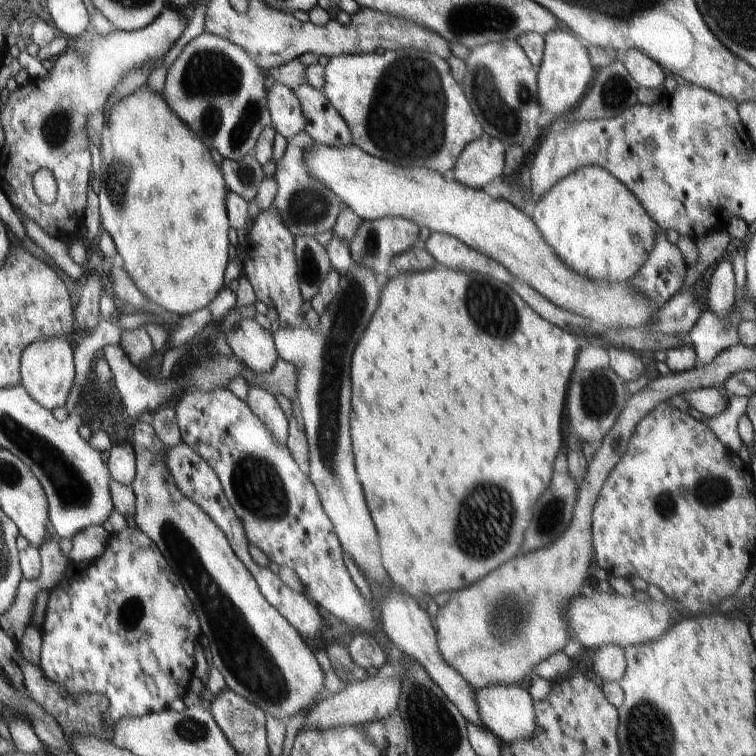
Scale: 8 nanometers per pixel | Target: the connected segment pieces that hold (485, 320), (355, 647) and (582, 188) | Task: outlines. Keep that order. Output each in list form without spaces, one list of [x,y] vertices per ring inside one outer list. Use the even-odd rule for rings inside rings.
[[[440,266],[424,272],[399,273],[382,285],[379,306],[374,311],[364,336],[355,346],[356,350],[351,358],[354,386],[350,430],[355,469],[376,527],[382,566],[398,592],[406,592],[406,596],[412,596],[416,600],[426,595],[434,598],[443,592],[456,592],[476,584],[500,564],[516,556],[522,546],[522,534],[532,518],[532,508],[542,496],[542,492],[546,492],[546,488],[550,486],[554,474],[554,460],[561,454],[562,414],[566,390],[576,367],[579,350],[586,344],[595,344],[595,339],[595,331],[592,339],[588,340],[553,326],[538,316],[509,284],[480,273],[463,273]]]
[[[358,632],[358,634],[348,644],[352,660],[364,668],[382,668],[386,664],[386,656],[383,655],[383,648],[370,635],[370,633]]]
[[[584,166],[560,179],[536,201],[530,218],[546,244],[550,244],[550,248],[556,252],[556,256],[582,278],[590,278],[594,282],[629,281],[650,258],[654,240],[661,231],[634,193],[600,166]]]

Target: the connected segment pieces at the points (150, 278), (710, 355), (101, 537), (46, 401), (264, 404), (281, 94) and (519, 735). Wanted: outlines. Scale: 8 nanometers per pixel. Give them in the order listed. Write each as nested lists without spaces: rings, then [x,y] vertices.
[[[147,85],[122,96],[120,100],[116,100],[116,104],[112,104],[110,116],[107,116],[106,120],[108,122],[104,123],[104,128],[100,132],[101,175],[99,176],[100,192],[97,194],[99,198],[100,228],[110,234],[118,254],[124,261],[123,268],[126,270],[126,274],[132,278],[134,286],[150,302],[162,306],[166,313],[172,312],[172,314],[178,314],[178,316],[189,315],[206,308],[224,287],[225,270],[230,260],[230,250],[228,249],[230,248],[230,241],[228,240],[230,224],[226,210],[226,196],[228,196],[230,188],[226,186],[222,168],[212,160],[210,149],[202,144],[200,138],[170,110],[170,106],[162,98],[162,94],[154,92]]]
[[[736,306],[734,312],[730,314],[730,320],[720,320],[708,308],[702,312],[689,334],[698,364],[710,364],[720,352],[738,346],[740,344],[738,326],[743,320]]]
[[[88,526],[84,530],[77,532],[72,539],[72,550],[69,554],[69,560],[82,562],[85,560],[94,560],[106,550],[110,533],[100,526]]]
[[[60,337],[38,340],[23,348],[21,365],[19,366],[21,384],[30,394],[32,400],[46,410],[62,408],[68,402],[68,396],[74,388],[76,367],[74,364],[73,350],[70,339]]]
[[[250,385],[246,404],[262,420],[268,432],[274,436],[274,440],[285,446],[289,436],[288,418],[282,412],[276,398],[270,392]]]
[[[274,83],[268,93],[268,104],[273,127],[284,138],[294,138],[305,130],[306,116],[298,96],[292,89]]]
[[[496,684],[486,688],[474,688],[474,696],[480,720],[502,742],[517,743],[520,740],[530,740],[534,736],[534,730],[538,728],[534,714],[534,700],[525,686]]]

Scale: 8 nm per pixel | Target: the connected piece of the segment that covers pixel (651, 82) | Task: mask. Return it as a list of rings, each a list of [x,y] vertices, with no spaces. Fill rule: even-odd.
[[[630,49],[621,53],[620,61],[639,87],[656,89],[662,87],[666,80],[666,72],[662,67],[640,50]]]

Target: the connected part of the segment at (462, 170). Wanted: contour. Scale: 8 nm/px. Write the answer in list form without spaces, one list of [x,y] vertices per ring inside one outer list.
[[[483,132],[463,148],[449,177],[464,186],[482,189],[502,174],[505,149],[499,140]]]

